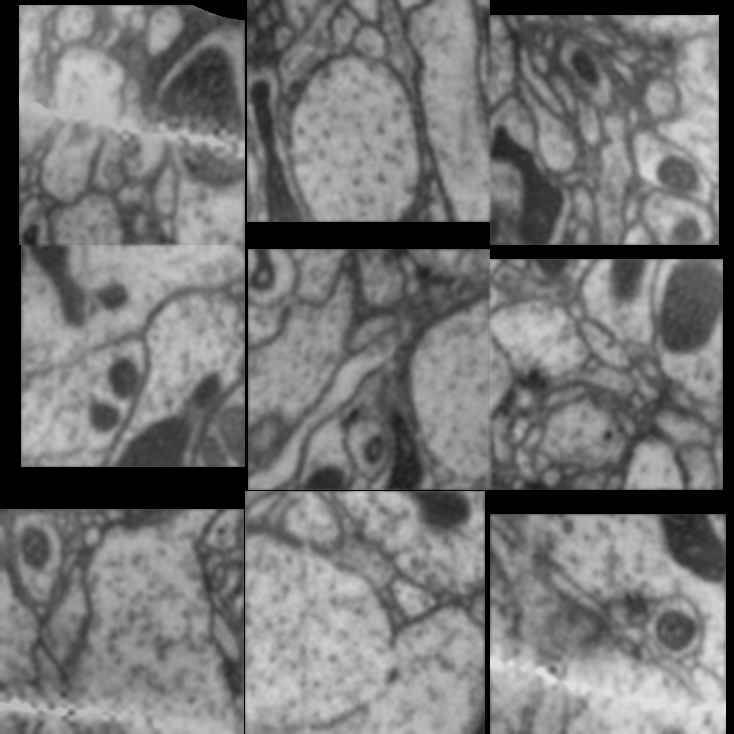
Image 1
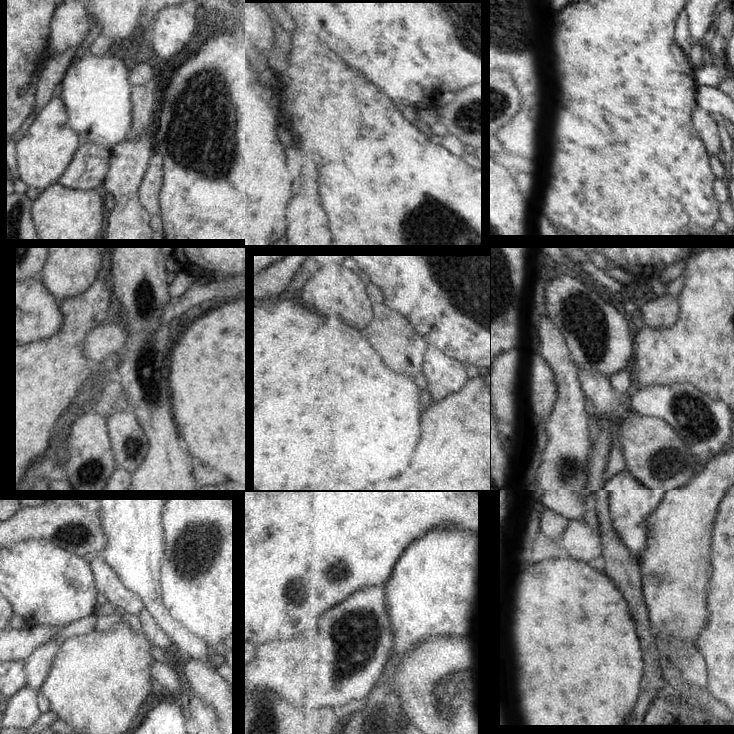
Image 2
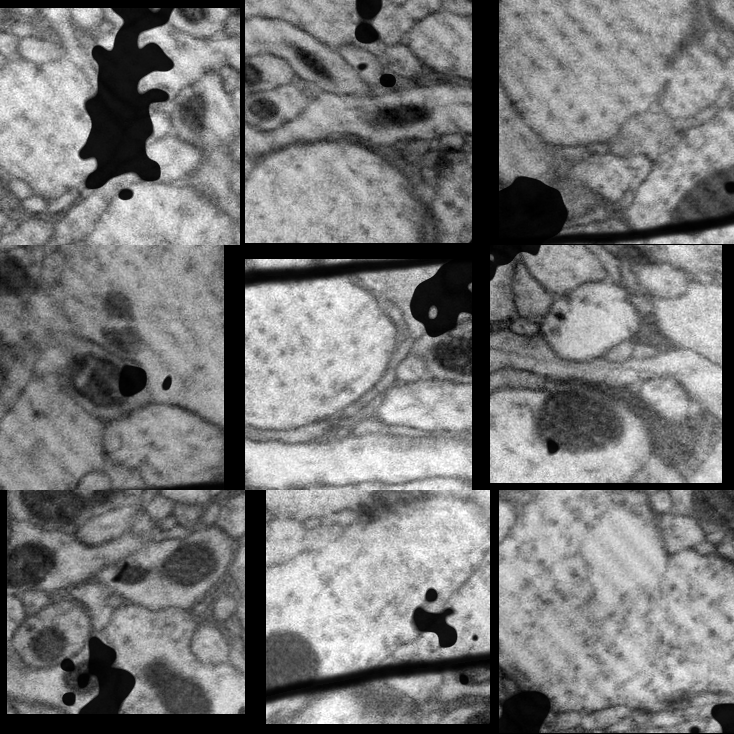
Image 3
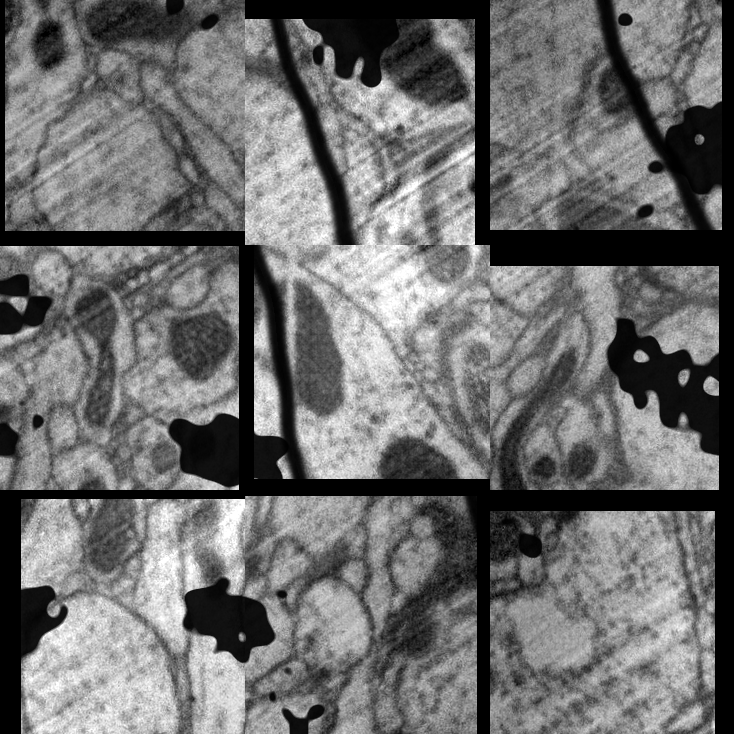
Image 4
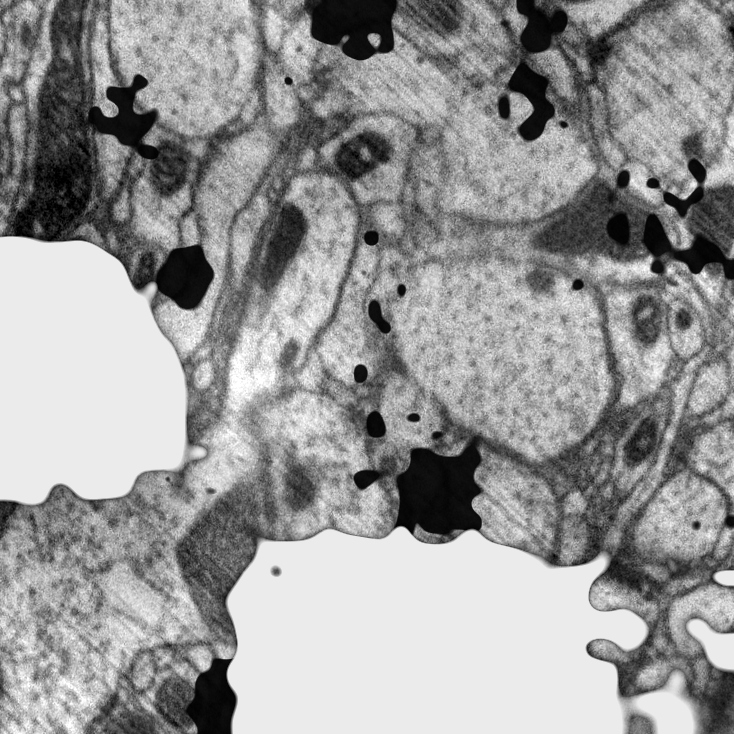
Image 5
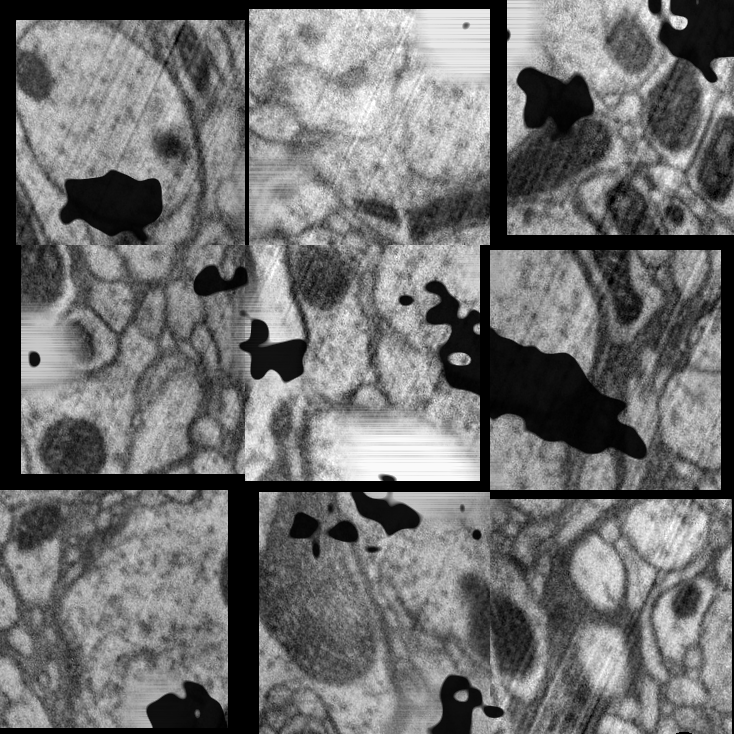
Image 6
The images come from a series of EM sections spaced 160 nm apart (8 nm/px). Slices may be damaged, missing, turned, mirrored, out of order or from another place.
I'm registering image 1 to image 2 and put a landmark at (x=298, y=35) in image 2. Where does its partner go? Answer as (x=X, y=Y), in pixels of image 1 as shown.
(x=520, y=544)

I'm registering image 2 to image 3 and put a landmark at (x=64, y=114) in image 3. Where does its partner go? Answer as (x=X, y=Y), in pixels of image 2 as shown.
(x=88, y=667)

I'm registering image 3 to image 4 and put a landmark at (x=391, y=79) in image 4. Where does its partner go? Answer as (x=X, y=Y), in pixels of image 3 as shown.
(x=693, y=196)

